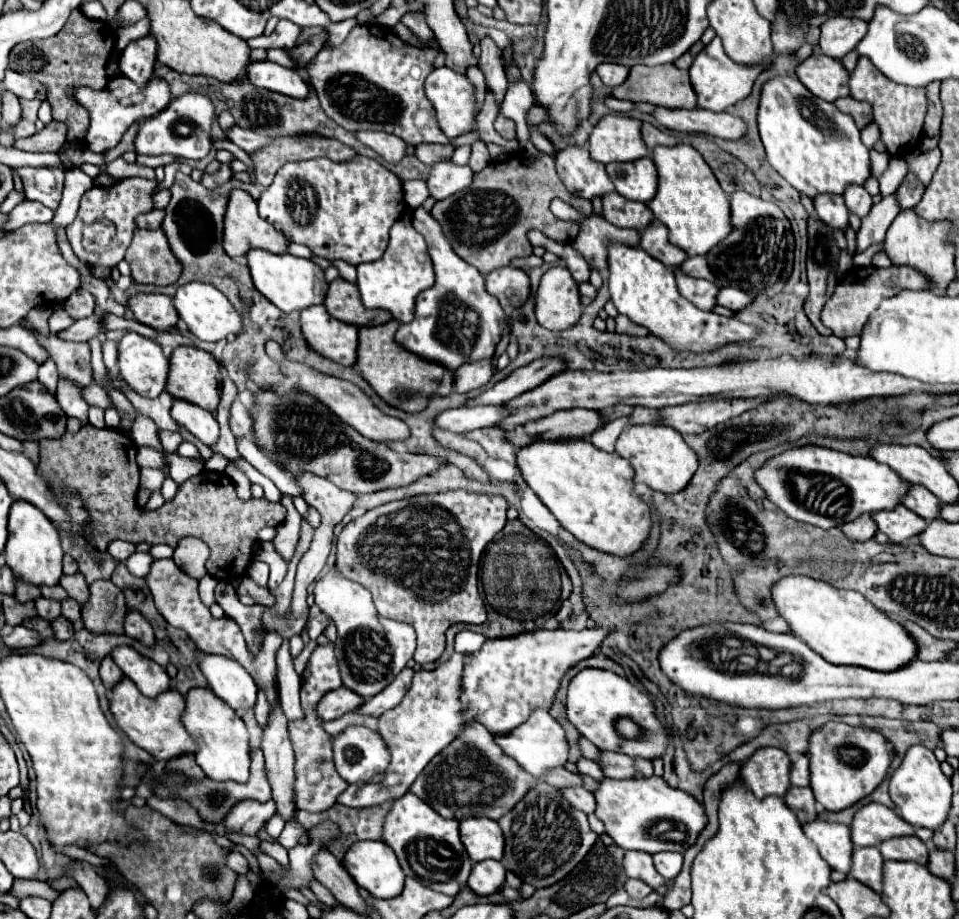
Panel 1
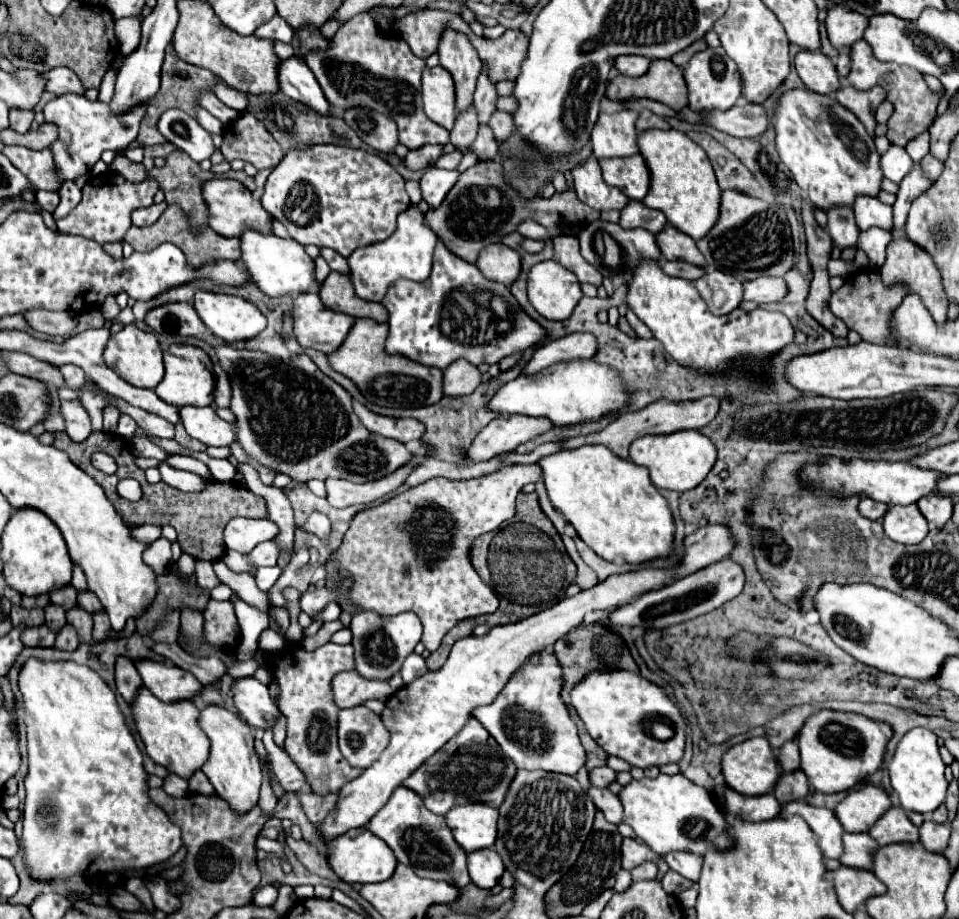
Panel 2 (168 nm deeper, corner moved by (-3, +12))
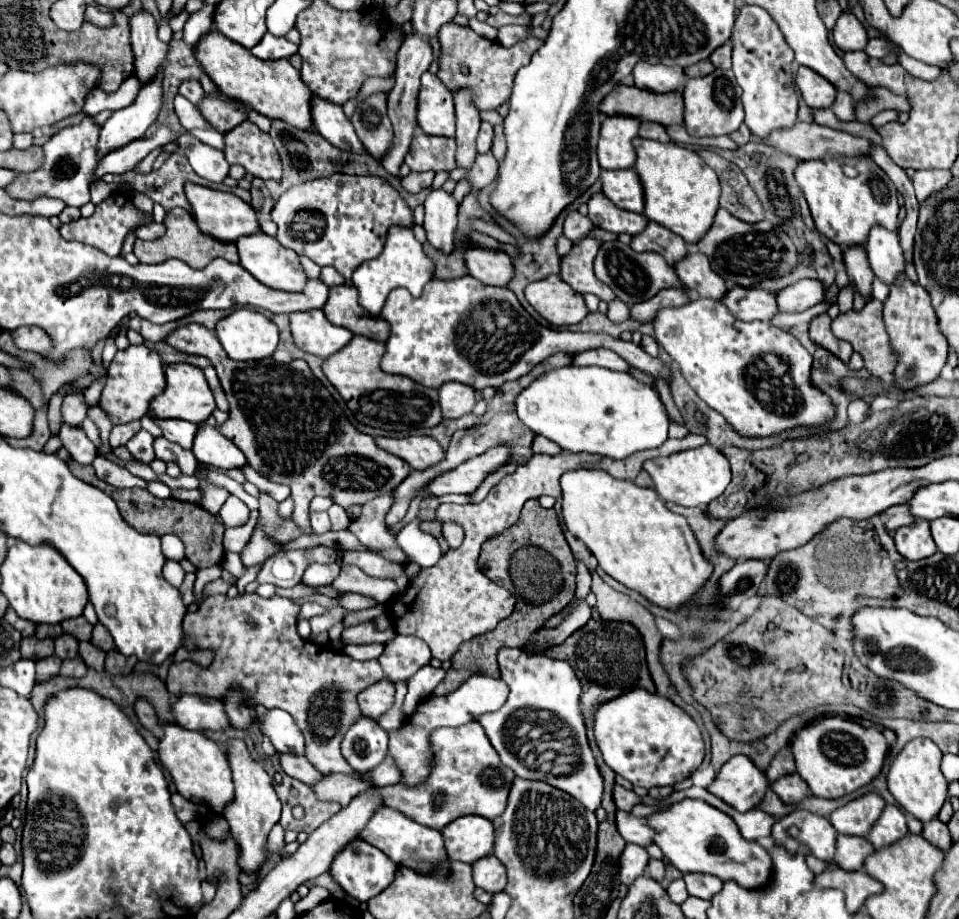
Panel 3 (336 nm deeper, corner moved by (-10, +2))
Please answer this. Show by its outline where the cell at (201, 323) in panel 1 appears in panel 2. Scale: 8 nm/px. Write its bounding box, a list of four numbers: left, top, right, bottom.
[193,291,267,343]

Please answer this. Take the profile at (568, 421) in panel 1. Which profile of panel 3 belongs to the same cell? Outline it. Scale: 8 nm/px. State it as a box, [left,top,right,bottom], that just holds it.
[428,443,512,495]

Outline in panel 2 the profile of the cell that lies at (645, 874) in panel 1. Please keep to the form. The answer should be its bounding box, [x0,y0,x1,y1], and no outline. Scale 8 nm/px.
[621,839,659,869]

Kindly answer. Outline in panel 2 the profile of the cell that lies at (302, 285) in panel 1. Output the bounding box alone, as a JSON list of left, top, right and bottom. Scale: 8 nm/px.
[239,231,319,297]

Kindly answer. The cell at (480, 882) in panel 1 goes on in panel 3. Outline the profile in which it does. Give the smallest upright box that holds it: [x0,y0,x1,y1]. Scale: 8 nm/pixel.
[472,855,506,895]

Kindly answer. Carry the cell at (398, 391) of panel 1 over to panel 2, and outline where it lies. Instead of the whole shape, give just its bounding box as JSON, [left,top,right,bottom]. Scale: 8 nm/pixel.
[329,319,443,409]

